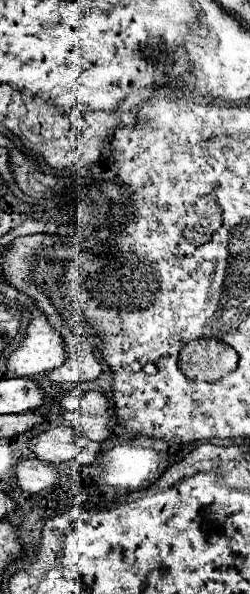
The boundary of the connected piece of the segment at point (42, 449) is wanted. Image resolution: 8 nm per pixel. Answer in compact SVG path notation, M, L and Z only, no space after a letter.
M59 425L59 427L53 427L41 435L37 435L33 441L31 441L31 451L43 459L43 461L49 461L49 463L69 463L73 459L79 461L79 465L93 465L97 463L99 455L101 455L101 443L95 443L95 441L89 441L85 437L81 437L73 427L69 425Z

